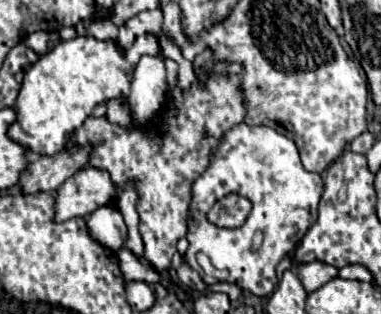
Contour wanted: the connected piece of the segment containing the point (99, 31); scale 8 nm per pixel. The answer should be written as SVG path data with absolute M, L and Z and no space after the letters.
M107 17L107 19L99 19L99 21L93 21L89 27L87 27L87 33L89 36L99 39L99 41L105 41L105 39L117 39L117 27L115 23Z

